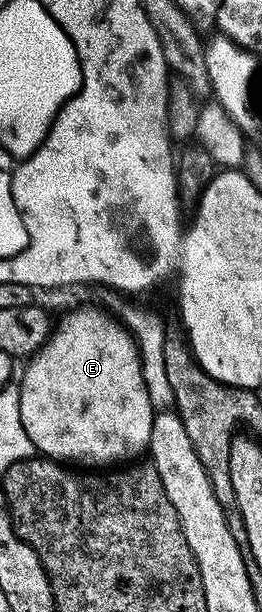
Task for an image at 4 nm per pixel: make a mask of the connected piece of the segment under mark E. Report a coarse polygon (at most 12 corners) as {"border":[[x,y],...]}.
{"border":[[94,304],[60,314],[17,382],[40,455],[138,459],[157,410]]}

